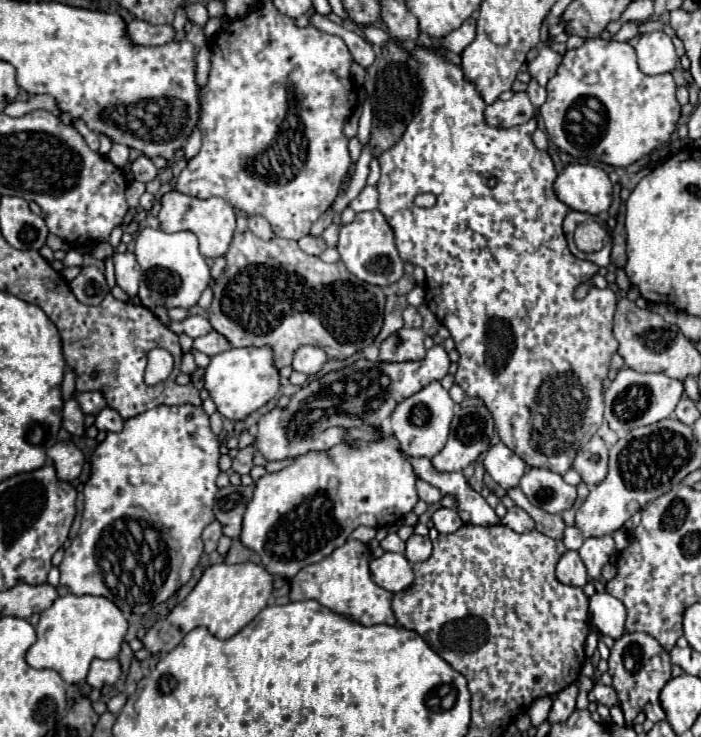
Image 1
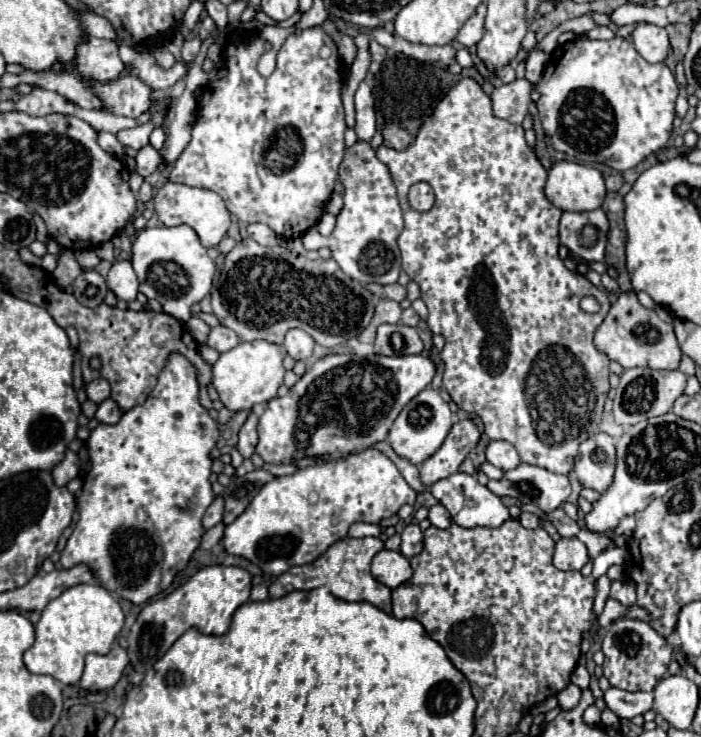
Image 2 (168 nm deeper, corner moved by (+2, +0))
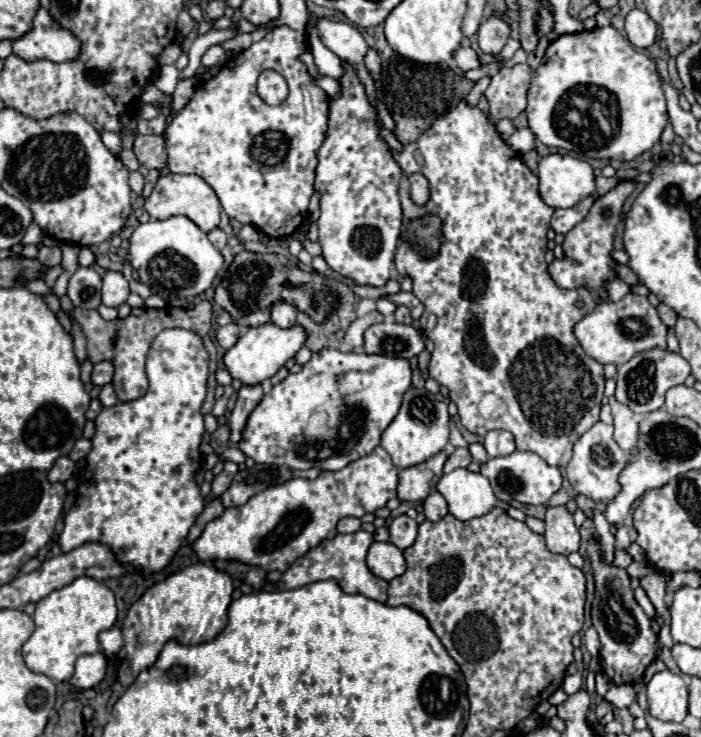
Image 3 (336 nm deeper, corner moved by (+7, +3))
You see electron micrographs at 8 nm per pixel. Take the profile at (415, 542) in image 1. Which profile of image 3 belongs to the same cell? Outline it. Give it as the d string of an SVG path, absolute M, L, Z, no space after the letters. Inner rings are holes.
M398 516L398 518L394 518L394 522L390 524L388 530L390 530L390 542L396 544L400 550L406 550L416 540L418 524L416 524L416 520L412 520L408 516Z

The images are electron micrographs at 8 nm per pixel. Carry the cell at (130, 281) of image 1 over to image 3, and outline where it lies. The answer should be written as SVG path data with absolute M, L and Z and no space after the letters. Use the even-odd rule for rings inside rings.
M108 270L104 274L104 286L102 286L102 302L106 306L120 306L126 302L128 294L130 294L130 284L128 280L124 278L122 272L116 272L116 270Z

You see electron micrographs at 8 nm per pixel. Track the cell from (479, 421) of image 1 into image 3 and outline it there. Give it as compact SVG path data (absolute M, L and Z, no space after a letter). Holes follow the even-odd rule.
M438 452L436 456L428 458L422 464L400 470L398 498L408 500L408 502L424 500L430 494L430 490L434 488L436 480L440 480L446 460L448 460L446 452Z

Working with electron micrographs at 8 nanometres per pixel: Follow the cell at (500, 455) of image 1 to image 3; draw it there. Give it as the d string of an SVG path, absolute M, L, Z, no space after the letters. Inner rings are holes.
M492 430L484 438L484 448L486 448L490 458L508 456L508 454L512 454L516 450L514 436L510 432L504 432L504 430Z

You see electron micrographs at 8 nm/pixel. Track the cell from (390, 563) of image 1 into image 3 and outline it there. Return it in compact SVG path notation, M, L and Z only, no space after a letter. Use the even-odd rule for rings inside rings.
M374 542L368 550L368 568L382 580L390 582L406 572L402 550L390 542Z

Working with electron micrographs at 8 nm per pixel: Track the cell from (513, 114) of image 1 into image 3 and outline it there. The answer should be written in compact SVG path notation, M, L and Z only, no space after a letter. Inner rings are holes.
M514 64L502 68L492 76L488 90L484 92L490 102L490 114L496 120L514 120L526 108L526 92L530 88L528 64Z

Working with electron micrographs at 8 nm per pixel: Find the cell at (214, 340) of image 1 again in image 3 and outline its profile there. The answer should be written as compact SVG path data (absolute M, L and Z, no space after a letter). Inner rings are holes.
M226 324L226 326L220 326L220 328L216 330L216 342L218 342L224 350L232 348L232 346L236 344L238 336L240 336L240 328L238 328L236 324Z

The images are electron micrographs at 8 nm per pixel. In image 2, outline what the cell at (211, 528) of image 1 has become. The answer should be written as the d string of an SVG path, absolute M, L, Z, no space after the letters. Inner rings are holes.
M215 497L215 501L209 505L209 509L205 511L205 517L203 517L203 527L205 529L211 529L213 525L217 525L223 517L223 507L225 507L225 501L223 497Z

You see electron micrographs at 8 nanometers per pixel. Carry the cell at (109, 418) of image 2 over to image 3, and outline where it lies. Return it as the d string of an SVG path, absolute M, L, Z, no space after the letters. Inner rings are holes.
M106 384L106 386L100 390L98 400L100 400L102 406L114 406L114 404L118 402L118 398L116 398L116 394L114 394L114 390L112 390L112 384Z

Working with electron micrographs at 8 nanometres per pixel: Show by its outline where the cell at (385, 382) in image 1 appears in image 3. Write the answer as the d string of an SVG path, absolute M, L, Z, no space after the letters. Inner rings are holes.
M322 348L320 352L312 354L310 362L306 362L300 372L290 374L286 380L282 380L280 384L276 384L268 394L264 394L264 398L260 400L260 404L254 408L254 412L248 418L248 424L244 428L242 440L238 442L238 448L254 458L258 464L276 464L276 466L288 466L292 470L310 470L310 468L318 468L318 470L340 470L346 464L350 464L352 460L366 456L368 452L372 452L378 444L380 444L380 436L382 432L388 428L388 424L394 420L394 416L398 414L398 408L402 404L402 396L404 392L412 386L412 368L410 362L406 358L388 358L388 356L380 356L380 354L356 354L356 352L340 352L334 348Z

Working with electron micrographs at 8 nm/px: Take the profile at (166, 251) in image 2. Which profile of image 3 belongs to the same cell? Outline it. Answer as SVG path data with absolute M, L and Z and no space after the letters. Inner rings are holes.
M172 216L168 220L148 220L140 224L130 236L130 262L152 292L164 300L190 300L212 286L212 280L224 266L222 254L210 244L208 236L186 216Z

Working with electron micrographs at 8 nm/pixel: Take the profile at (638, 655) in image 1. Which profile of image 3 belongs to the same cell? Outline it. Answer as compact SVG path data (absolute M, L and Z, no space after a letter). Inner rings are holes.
M592 542L588 554L594 566L596 598L592 602L592 624L600 634L600 666L614 684L638 684L644 670L654 662L658 654L658 634L652 630L648 616L634 600L630 578L626 570L606 566L602 558L602 546Z

